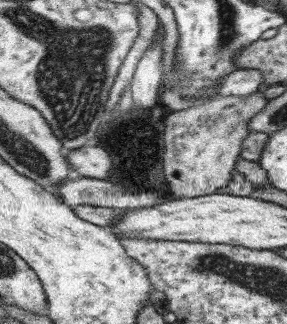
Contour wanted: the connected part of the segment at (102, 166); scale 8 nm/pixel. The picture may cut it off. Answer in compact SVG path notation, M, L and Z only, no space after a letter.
M96 142L69 151L68 162L76 176L106 179L107 174L111 171L111 159L107 151L103 151L101 147Z

